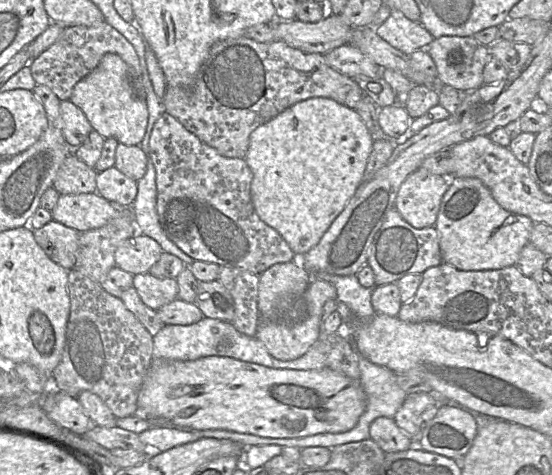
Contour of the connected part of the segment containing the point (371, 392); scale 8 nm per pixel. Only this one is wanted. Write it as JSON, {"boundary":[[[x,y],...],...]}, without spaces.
{"boundary":[[[359,354],[359,369],[361,372],[360,383],[367,396],[367,406],[363,414],[360,416],[357,424],[349,431],[341,433],[320,433],[303,438],[267,438],[260,437],[252,434],[237,433],[222,429],[208,429],[208,430],[192,430],[189,428],[176,428],[184,431],[190,431],[192,434],[197,435],[197,438],[215,438],[215,439],[228,439],[240,443],[245,447],[256,445],[280,445],[297,447],[304,449],[307,447],[327,447],[333,448],[335,446],[343,445],[350,442],[359,442],[370,438],[369,428],[371,423],[378,417],[394,418],[396,412],[403,405],[407,393],[402,390],[396,382],[396,373],[387,367],[380,366],[372,363],[365,357]]]}

